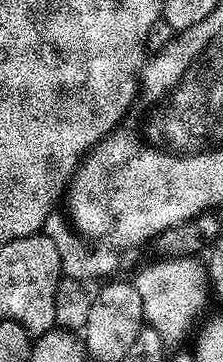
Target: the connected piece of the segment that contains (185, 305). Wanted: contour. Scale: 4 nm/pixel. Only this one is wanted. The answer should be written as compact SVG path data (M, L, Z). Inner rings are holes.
M156 258L153 264L146 265L134 277L134 283L138 295L142 297L142 314L147 325L165 338L172 338L176 328L186 327L200 302L200 296L196 293L200 280L202 284L202 264L196 258Z

